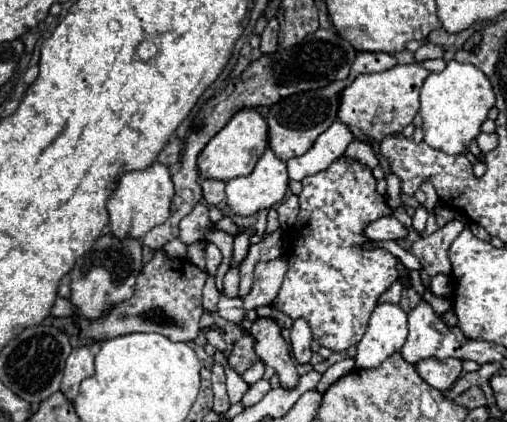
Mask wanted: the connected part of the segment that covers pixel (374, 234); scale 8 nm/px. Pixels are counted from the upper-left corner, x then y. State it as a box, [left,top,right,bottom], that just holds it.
[363,216,407,240]

